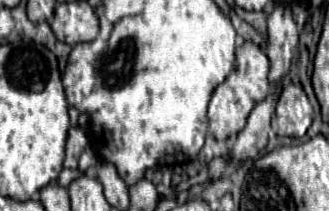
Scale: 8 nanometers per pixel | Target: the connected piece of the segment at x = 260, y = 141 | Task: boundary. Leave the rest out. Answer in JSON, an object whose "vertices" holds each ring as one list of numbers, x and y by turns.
{"vertices":[[281,83,273,85,269,95,255,105,251,115,247,117,245,129,237,135,237,141,229,153,229,161,233,161,233,159,239,159,239,161,255,159,265,149,267,135,271,131,271,117,275,113,275,105,277,105,281,87,283,87]]}

